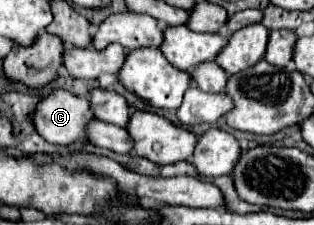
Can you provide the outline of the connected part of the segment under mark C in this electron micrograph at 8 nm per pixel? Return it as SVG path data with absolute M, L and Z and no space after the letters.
M55 89L49 97L39 101L35 127L37 133L53 145L89 143L85 129L93 119L87 97L75 97L69 91Z

